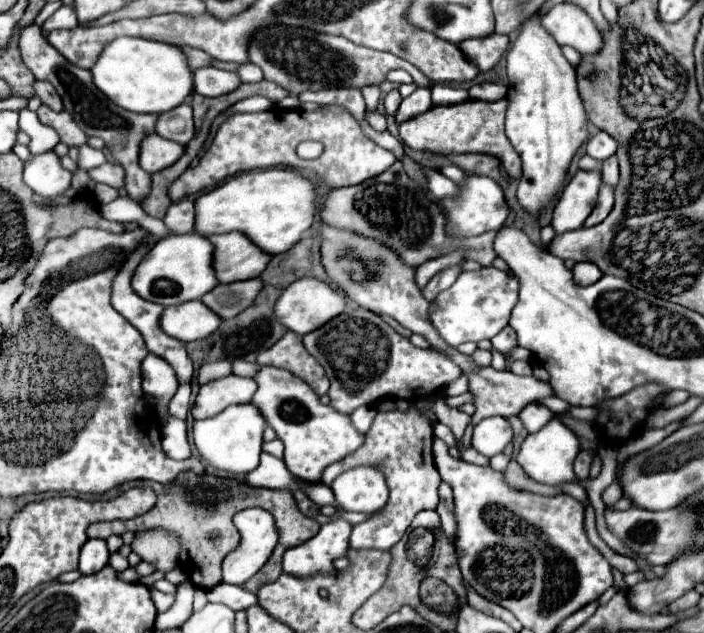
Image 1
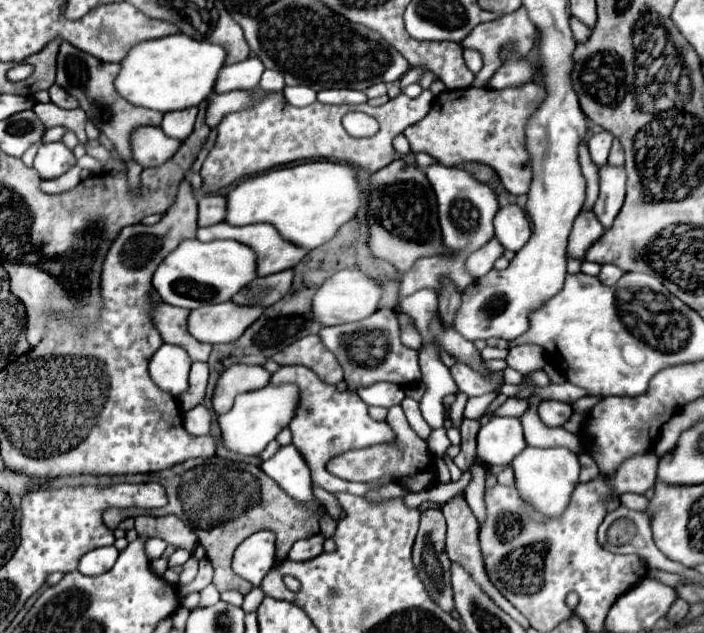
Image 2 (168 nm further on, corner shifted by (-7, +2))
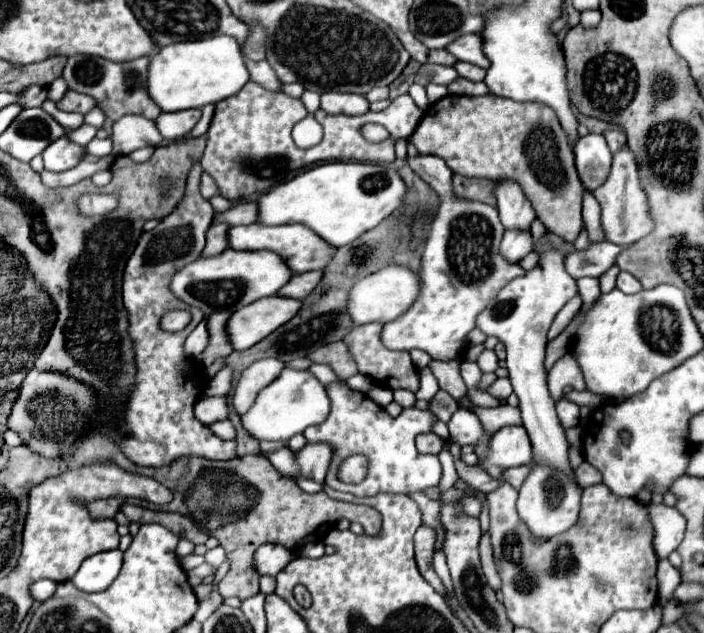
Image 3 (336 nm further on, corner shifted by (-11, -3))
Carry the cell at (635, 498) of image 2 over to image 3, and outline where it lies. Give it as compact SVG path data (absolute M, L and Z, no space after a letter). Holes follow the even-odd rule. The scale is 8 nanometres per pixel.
M647 505L651 525L653 525L653 549L659 559L667 559L671 551L677 549L677 545L683 539L685 533L685 517L675 509L667 505Z

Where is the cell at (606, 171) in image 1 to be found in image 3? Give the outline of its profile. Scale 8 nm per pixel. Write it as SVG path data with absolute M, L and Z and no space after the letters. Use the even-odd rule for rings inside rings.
M619 129L605 131L605 139L607 139L607 143L609 143L611 153L617 153L623 145L627 145L627 137L625 137L625 133L623 133L623 131L619 131Z

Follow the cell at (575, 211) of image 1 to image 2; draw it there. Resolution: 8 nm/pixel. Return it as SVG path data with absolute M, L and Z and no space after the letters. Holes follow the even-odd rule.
M581 212L575 218L573 230L569 234L569 248L567 248L567 256L575 258L575 260L585 260L587 250L603 236L605 228L599 224L599 220L595 218L593 212Z

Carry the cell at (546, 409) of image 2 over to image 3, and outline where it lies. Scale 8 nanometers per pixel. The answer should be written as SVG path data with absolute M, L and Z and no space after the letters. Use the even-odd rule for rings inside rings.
M567 399L557 401L557 417L565 429L575 427L579 423L579 405L575 405Z

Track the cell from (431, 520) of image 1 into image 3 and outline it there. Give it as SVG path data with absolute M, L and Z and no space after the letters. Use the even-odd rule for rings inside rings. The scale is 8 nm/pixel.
M421 525L419 531L415 533L415 561L419 567L419 573L423 579L441 595L445 595L445 585L439 579L439 575L433 569L433 553L435 553L435 541L437 533L429 525Z

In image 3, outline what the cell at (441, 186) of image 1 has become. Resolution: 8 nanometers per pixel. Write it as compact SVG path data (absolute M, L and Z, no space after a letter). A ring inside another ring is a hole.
M331 91L321 94L321 109L331 115L361 115L369 111L369 101L365 99L365 95Z

